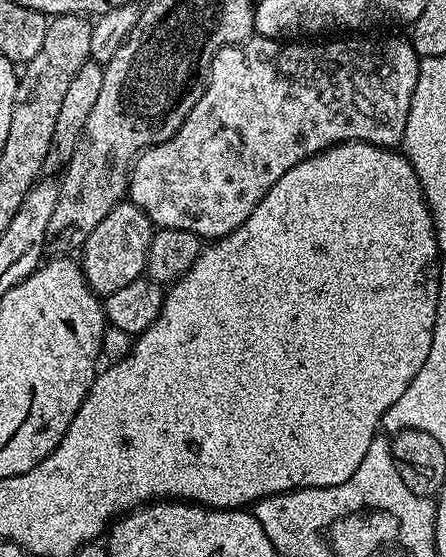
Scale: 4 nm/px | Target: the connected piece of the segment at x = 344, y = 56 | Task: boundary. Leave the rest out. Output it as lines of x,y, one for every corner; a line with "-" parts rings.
256,35
249,37
246,41
241,41
238,45
228,45
223,47
215,55
215,59
209,64
207,70
207,80
205,82
205,90
199,99
199,103
195,103
195,107
191,107
191,115
187,115
187,119
179,127
179,131
175,131
175,135
171,135
171,139
167,139
158,145
152,145
150,149
138,155
136,161
132,162
131,168
128,170
129,188
127,197
132,204
137,205
148,215
149,220
154,226
162,229
178,229
179,231
191,231
195,236
202,239
216,239
226,237
231,231
238,229
239,226
247,219
247,215
251,215
251,211
255,211
255,207
259,203
259,199
263,199
263,195
267,195
267,191
271,191
271,187
275,187
275,183
279,183
279,179
283,179
283,175
287,175
287,171
291,171
291,167
295,167
299,163
303,163
308,157
314,157
317,153
321,153
325,149
330,149
332,145
343,145
346,141
365,141
369,145
377,145
380,149
396,150
398,146
404,142
405,132
407,131
407,115
411,111
411,95
415,95
415,83
419,79
420,60
416,51
413,50
412,44
408,40
405,41
401,37
381,37
378,41
368,41
367,38
361,37
358,41
325,41
322,45
309,45
313,43
286,43
284,40
275,37
258,37

